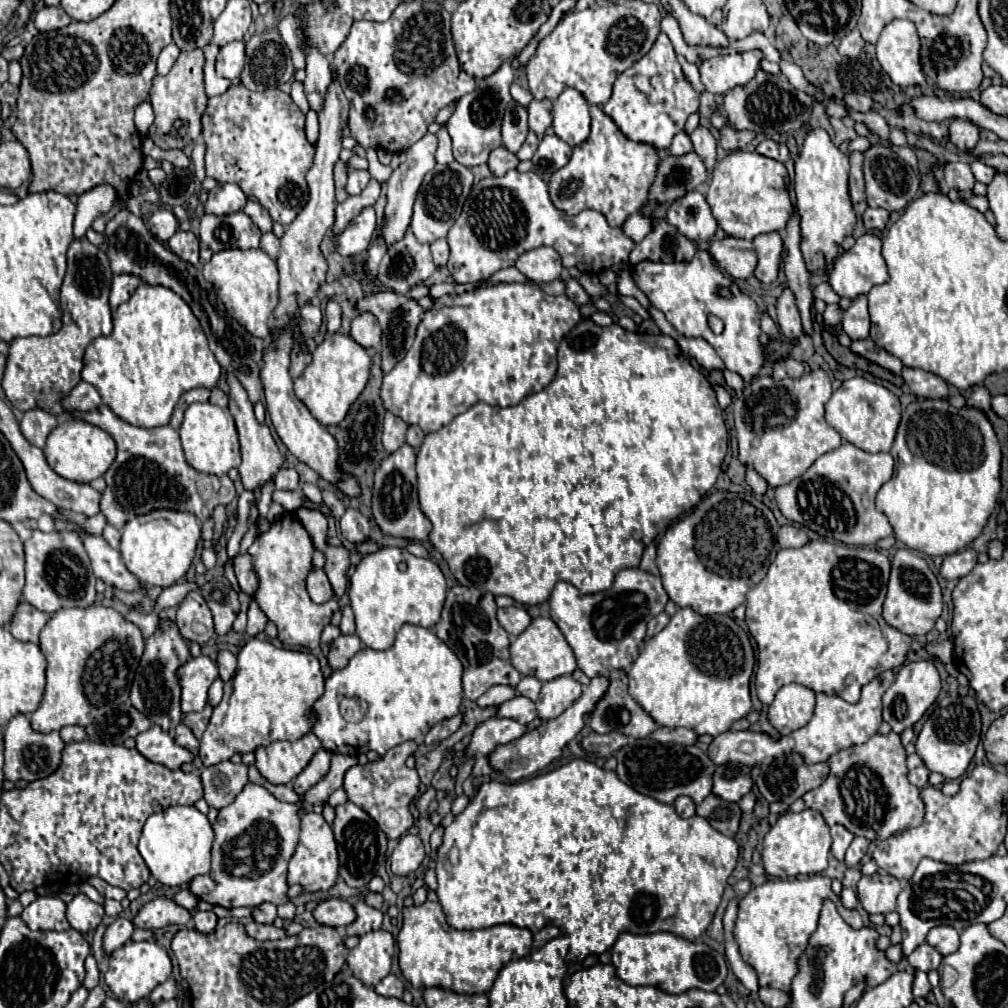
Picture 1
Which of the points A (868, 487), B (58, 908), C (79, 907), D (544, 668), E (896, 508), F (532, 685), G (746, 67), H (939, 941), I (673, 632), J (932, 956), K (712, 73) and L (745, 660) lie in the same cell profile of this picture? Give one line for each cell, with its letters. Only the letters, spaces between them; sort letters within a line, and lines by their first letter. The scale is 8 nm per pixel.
A
B
C
D
E
F
G K
H
I L
J

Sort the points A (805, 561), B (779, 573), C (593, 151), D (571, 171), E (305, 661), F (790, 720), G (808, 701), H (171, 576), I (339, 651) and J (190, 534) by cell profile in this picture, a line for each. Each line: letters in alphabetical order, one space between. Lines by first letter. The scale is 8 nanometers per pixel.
A B
C D
E
F G
H J
I

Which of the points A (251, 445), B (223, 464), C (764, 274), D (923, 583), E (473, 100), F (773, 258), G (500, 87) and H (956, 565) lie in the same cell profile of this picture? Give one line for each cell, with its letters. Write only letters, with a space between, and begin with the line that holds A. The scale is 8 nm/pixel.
A
B
C F
D
E G
H

